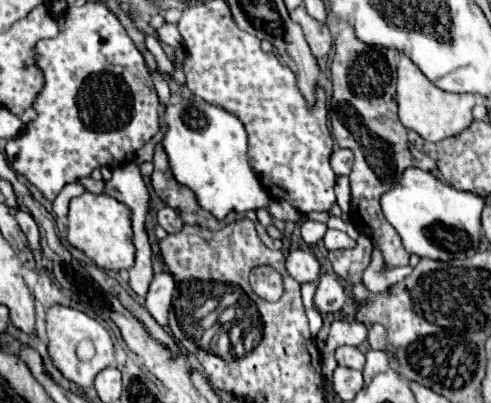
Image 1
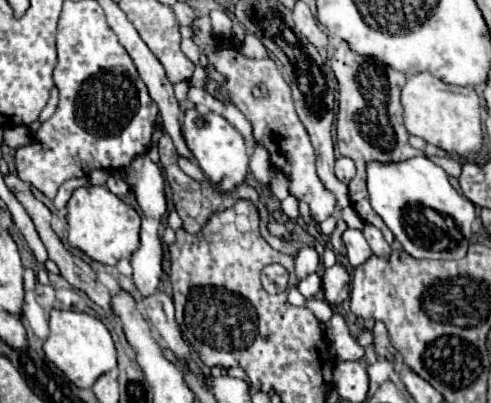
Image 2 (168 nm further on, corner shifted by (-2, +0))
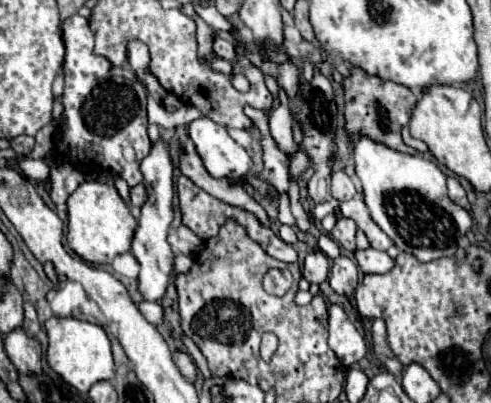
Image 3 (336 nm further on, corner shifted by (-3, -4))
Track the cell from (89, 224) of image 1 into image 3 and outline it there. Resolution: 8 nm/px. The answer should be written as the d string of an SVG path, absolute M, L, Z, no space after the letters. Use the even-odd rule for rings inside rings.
M95 180L83 182L67 200L67 246L91 264L111 264L115 256L131 250L137 220L131 216L127 204L117 194L113 184L99 184Z

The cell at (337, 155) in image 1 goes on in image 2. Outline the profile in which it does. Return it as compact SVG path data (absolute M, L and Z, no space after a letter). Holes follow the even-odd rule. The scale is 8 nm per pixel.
M340 156L340 158L336 160L336 178L338 178L340 182L348 184L348 182L354 178L354 174L356 174L354 162L352 162L350 158L344 158L344 156Z

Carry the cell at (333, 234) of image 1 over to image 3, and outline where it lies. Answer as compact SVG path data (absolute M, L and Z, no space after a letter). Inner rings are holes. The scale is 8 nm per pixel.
M375 248L355 250L353 258L363 274L383 274L393 266L393 258L389 258L387 252L379 252Z

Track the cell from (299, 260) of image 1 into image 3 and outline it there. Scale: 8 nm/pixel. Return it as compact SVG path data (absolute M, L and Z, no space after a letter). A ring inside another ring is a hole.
M311 252L307 254L303 262L303 278L309 284L321 284L327 280L329 274L329 258L323 252Z

